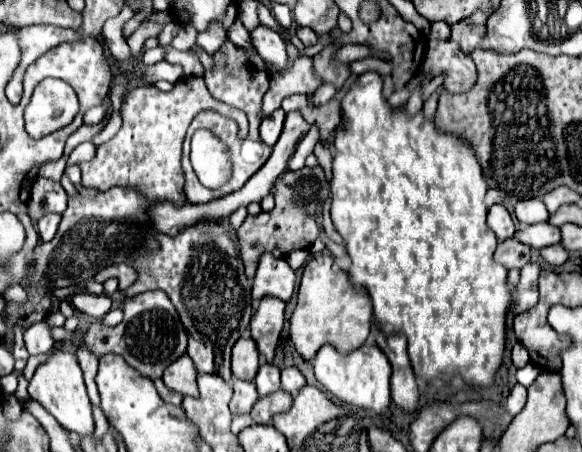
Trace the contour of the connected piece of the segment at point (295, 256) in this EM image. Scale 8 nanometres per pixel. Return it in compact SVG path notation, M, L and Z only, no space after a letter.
M292 250L292 252L288 252L286 262L288 262L288 266L290 266L292 270L298 270L298 268L306 262L308 256L310 256L308 250Z

